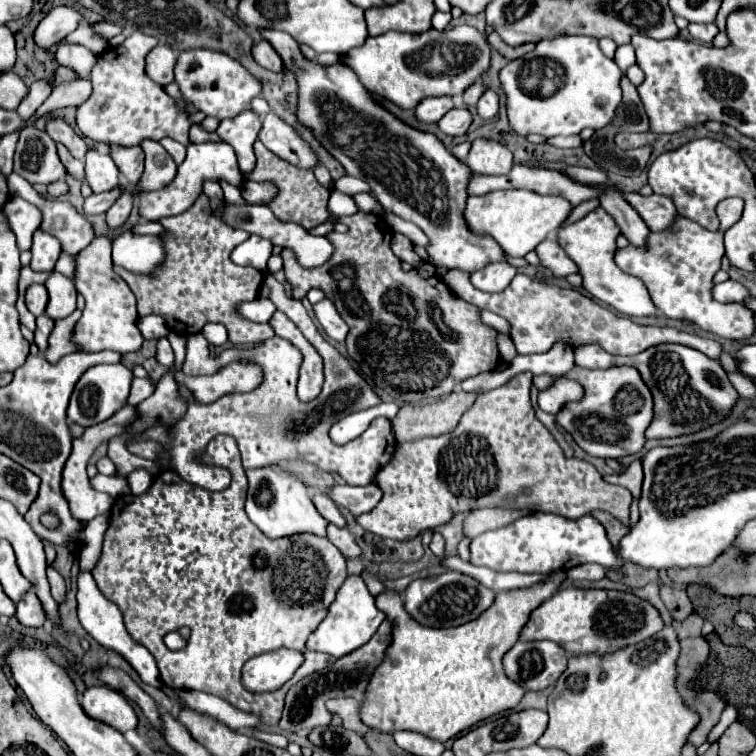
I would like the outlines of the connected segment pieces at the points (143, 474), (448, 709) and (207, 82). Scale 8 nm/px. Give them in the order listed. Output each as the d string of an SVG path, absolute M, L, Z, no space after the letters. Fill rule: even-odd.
M136 469L136 471L132 471L126 479L128 479L130 491L132 491L134 495L146 493L148 487L152 485L152 473L148 473L146 469Z
M560 571L560 573L550 573L546 581L540 581L532 587L502 591L496 595L494 605L488 611L484 611L478 619L460 627L450 627L450 629L432 629L432 627L420 625L418 621L412 621L412 617L408 617L408 611L404 609L404 599L398 591L380 593L376 597L376 607L380 607L386 613L386 617L394 623L394 641L388 647L382 665L370 677L368 689L362 699L362 709L360 709L362 721L368 727L384 733L392 733L398 729L418 731L422 735L428 735L432 739L446 743L448 739L474 727L476 723L496 713L514 709L526 691L506 677L502 667L502 655L508 649L512 649L512 645L518 641L520 631L526 625L530 613L538 605L542 605L548 597L552 597L560 589L564 579L566 579L566 571Z
M192 49L178 53L176 83L180 85L182 95L192 101L198 111L218 119L230 119L238 115L250 107L252 97L260 95L260 81L256 77L252 77L236 59L212 49Z

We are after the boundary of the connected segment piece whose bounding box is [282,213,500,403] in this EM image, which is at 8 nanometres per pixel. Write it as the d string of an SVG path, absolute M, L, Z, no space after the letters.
M356 213L350 217L338 217L338 221L348 227L348 233L328 235L328 241L336 245L336 253L332 255L332 261L328 261L328 265L312 269L300 267L292 249L284 249L284 273L292 283L296 299L302 299L308 289L318 287L326 293L328 299L334 301L336 309L350 325L350 333L346 337L348 355L360 365L362 373L368 377L376 391L390 395L398 403L418 403L424 399L448 395L454 385L464 381L466 377L496 369L500 361L496 345L498 333L496 329L482 323L480 309L476 305L470 305L456 293L452 293L440 277L422 279L416 269L404 271L400 259L390 251L392 231L382 221L382 217L372 213Z

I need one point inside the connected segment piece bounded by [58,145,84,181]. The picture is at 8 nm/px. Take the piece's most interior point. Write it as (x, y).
(74, 168)

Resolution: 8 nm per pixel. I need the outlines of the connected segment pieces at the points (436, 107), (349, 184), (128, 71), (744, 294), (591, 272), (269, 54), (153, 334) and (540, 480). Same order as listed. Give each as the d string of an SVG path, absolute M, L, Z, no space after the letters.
M426 97L424 101L420 101L420 105L416 107L416 117L424 123L436 123L440 121L452 107L454 107L454 99L452 97Z
M344 175L344 177L336 179L336 181L334 181L334 189L342 191L342 193L348 193L348 195L356 195L356 193L360 193L360 191L368 191L368 193L370 193L368 183L364 183L364 181L358 179L358 177L350 177L350 175Z
M134 31L122 45L110 47L96 57L96 65L90 73L94 93L82 107L78 107L76 113L78 127L86 137L98 143L114 143L122 147L140 145L140 141L144 139L160 141L164 137L172 137L182 145L190 143L190 119L180 111L180 107L164 91L164 87L156 85L144 71L146 55L158 43L160 41L156 37Z
M732 279L714 285L712 295L714 295L714 299L720 301L720 303L734 303L734 301L744 301L744 299L750 297L748 289L746 289L742 283L732 281Z
M596 207L594 211L590 211L582 219L578 219L570 225L558 227L556 241L566 251L566 255L576 263L578 275L582 277L582 287L592 297L600 299L602 303L606 303L606 305L614 307L616 311L630 315L630 317L656 315L658 311L656 311L644 283L638 281L636 277L616 269L616 265L614 265L614 251L616 251L616 237L618 235L620 235L620 227L616 225L616 221L612 221L612 217L608 217L608 213L604 209Z
M262 39L260 43L256 43L254 45L254 49L252 49L252 55L254 55L254 59L262 65L262 67L266 67L266 69L270 69L270 71L282 71L282 59L280 59L280 55L274 51L274 47L266 41L266 39Z
M158 315L140 317L138 319L138 329L140 329L144 339L160 339L160 337L168 335L168 327L166 327L164 319L158 317Z
M524 371L514 375L502 387L478 395L474 405L462 415L458 427L452 433L440 437L426 437L420 441L398 443L392 461L384 465L376 483L384 491L382 501L370 511L358 517L358 523L384 539L410 539L424 529L434 529L448 523L458 511L472 511L480 507L510 507L510 509L532 509L560 513L568 519L590 515L594 509L612 513L624 525L628 525L632 495L620 485L606 483L600 473L586 461L566 459L550 431L536 419L530 403L532 373Z

